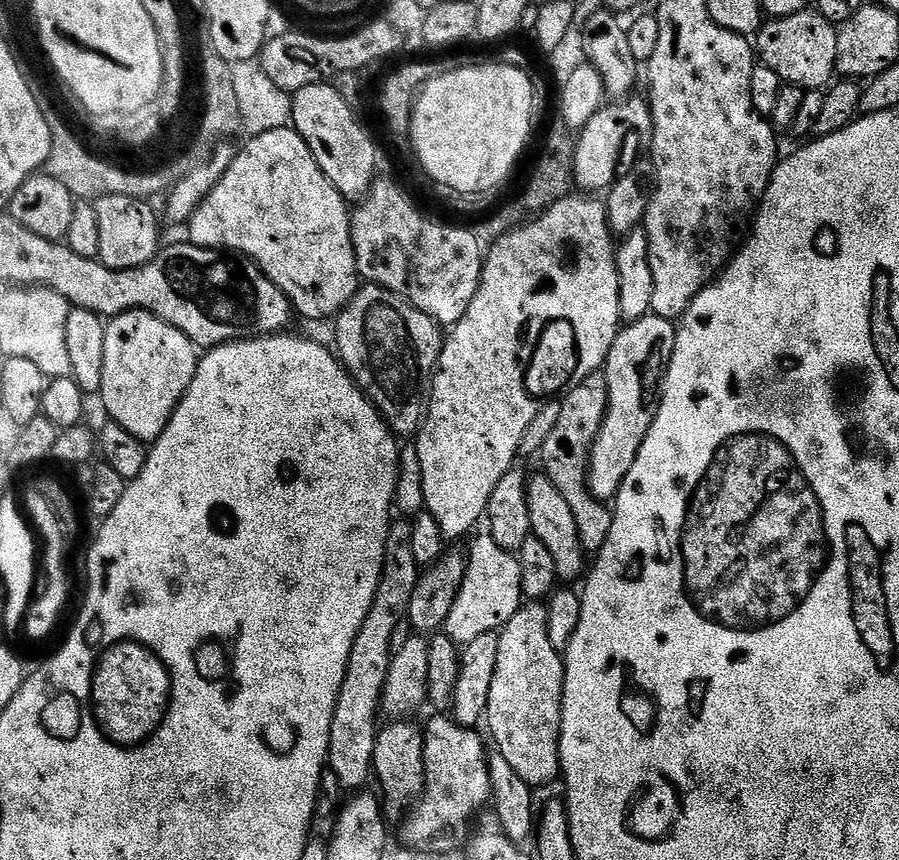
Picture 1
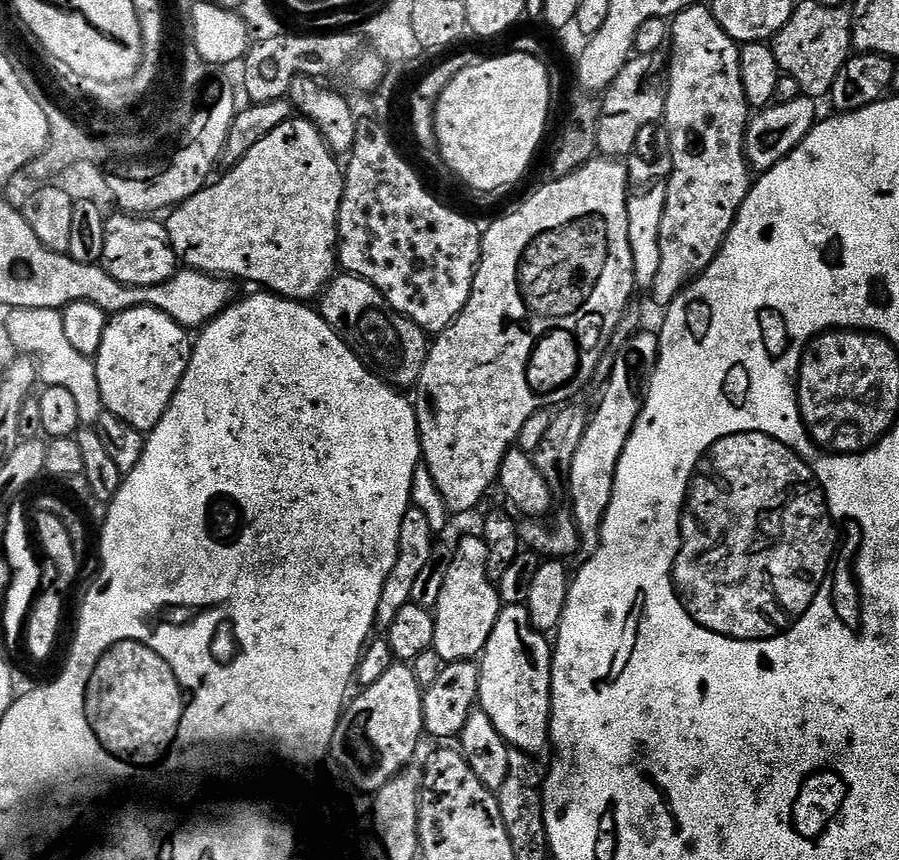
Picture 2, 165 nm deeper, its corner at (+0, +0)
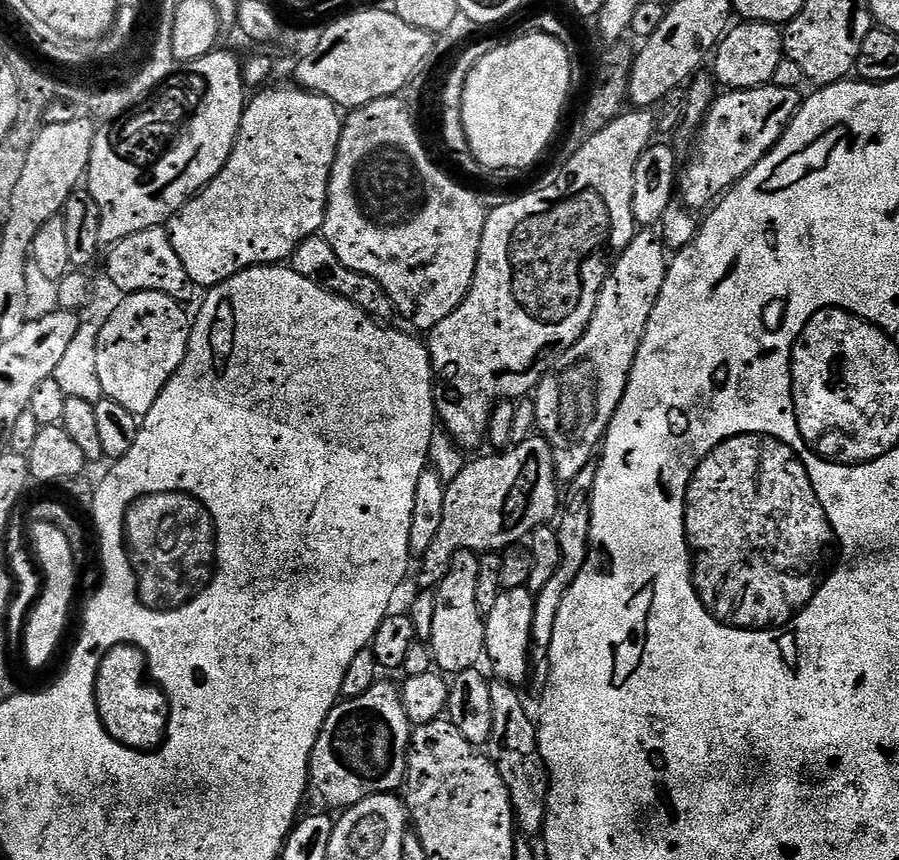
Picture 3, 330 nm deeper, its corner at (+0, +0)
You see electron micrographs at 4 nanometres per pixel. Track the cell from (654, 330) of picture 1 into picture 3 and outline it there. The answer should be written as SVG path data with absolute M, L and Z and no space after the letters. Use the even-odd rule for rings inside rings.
M590 466L586 470L582 470L582 474L578 474L578 478L574 478L567 485L566 491L562 496L564 509L560 512L560 524L558 523L558 527L556 528L558 546L560 547L560 568L554 572L554 578L550 578L550 582L540 592L535 593L536 605L534 606L534 626L532 627L530 676L533 681L536 679L538 682L537 685L540 686L548 682L548 651L550 650L550 642L554 642L554 622L558 622L558 610L562 606L562 598L566 598L566 590L570 590L570 586L574 586L574 578L578 578L578 574L582 574L582 566L586 566L586 562L588 561L590 518L592 517L592 491L594 490L595 481L596 469Z

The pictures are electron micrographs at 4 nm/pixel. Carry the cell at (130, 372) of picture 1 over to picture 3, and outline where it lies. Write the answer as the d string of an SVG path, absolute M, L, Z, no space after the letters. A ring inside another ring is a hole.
M134 292L121 300L124 301L113 310L112 317L99 325L98 382L102 382L107 399L118 402L118 406L126 406L130 414L142 418L152 409L154 402L158 402L158 394L162 394L166 382L170 382L186 358L190 316L184 313L185 305L181 301L161 292Z

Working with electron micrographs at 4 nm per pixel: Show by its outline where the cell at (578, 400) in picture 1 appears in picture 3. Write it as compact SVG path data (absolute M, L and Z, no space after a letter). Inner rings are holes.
M533 434L503 454L492 455L496 456L469 459L462 474L447 481L442 527L438 529L438 538L434 538L430 550L426 550L422 557L421 589L435 589L444 581L456 552L500 552L531 537L532 531L545 523L539 506L559 499L562 488L556 479L554 454L550 450L550 442L546 442L543 436ZM530 492L534 495L535 504L530 502Z

